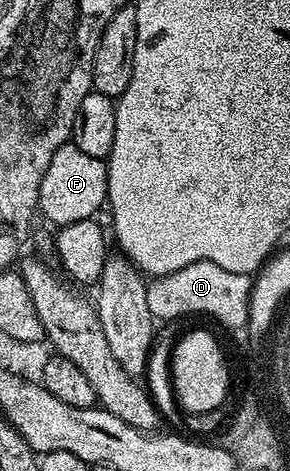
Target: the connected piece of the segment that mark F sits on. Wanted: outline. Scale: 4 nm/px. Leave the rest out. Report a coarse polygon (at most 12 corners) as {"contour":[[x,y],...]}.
{"contour":[[72,140],[51,156],[40,213],[54,227],[94,217],[109,167]]}

